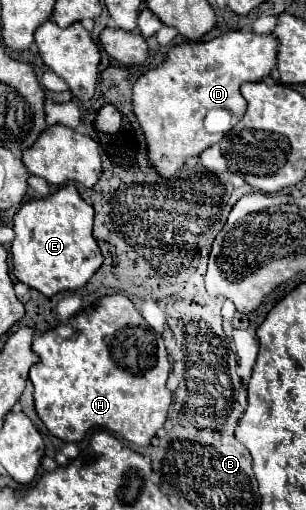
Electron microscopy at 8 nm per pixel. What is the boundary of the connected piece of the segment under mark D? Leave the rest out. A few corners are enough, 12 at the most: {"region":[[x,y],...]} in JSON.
{"region":[[273,35],[173,47],[133,85],[159,175],[241,121]]}

